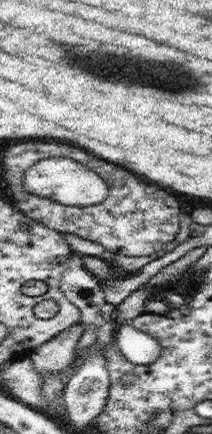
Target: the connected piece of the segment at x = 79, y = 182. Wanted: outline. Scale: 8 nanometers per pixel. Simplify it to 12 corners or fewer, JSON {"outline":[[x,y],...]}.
{"outline":[[70,158],[28,168],[24,192],[66,206],[108,200],[108,182]]}

